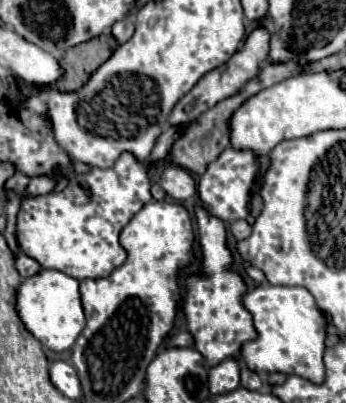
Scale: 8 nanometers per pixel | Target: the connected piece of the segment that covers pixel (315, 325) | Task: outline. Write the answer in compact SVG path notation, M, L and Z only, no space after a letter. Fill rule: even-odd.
M258 285L242 299L244 307L252 313L258 337L246 341L240 349L242 361L256 373L286 373L300 375L312 383L324 381L324 339L326 319L316 307L314 297L304 287L286 285Z

